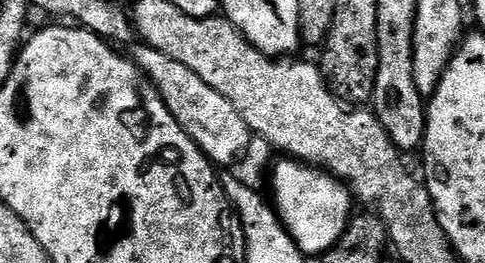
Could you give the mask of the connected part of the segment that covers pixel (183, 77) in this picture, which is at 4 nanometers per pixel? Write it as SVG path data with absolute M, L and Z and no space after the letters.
M145 45L137 47L139 48L132 57L138 69L145 76L147 74L152 77L151 84L165 100L172 117L197 143L202 154L215 165L233 164L247 150L252 132L240 117L240 113L236 113L232 103L226 97L221 97L220 93L217 93L210 85L201 81L200 77L192 73L187 66L172 61L166 54L151 47Z

